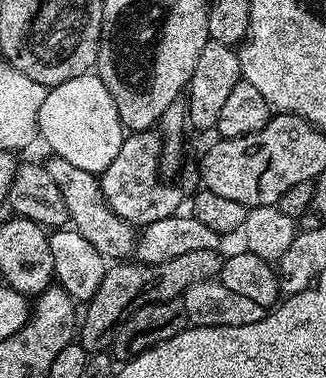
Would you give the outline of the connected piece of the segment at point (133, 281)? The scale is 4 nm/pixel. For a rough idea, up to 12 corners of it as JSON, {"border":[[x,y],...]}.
{"border":[[222,254],[110,264],[84,306],[79,344],[106,352],[135,310],[220,278]]}

